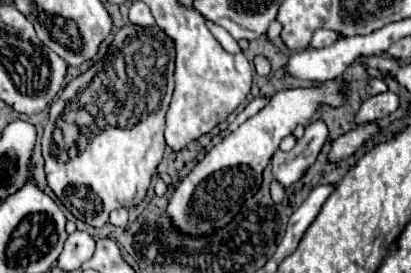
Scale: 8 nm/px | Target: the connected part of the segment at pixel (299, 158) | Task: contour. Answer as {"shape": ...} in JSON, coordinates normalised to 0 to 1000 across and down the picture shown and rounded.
{"shape":[[[766,440],[742,462],[742,498],[723,513],[703,557],[674,549],[659,579],[662,630],[693,689],[723,667],[747,615],[766,593],[786,520],[796,513],[796,462],[786,440]]]}

